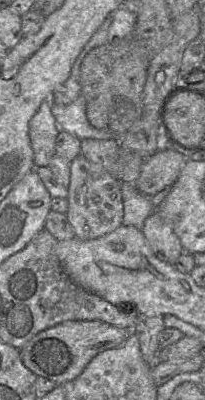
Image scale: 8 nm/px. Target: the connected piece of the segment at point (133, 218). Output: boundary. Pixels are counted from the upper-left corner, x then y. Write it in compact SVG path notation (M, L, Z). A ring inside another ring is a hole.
M121 182L121 189L124 206L122 224L142 230L146 218L157 210L151 197L139 192L133 183Z

